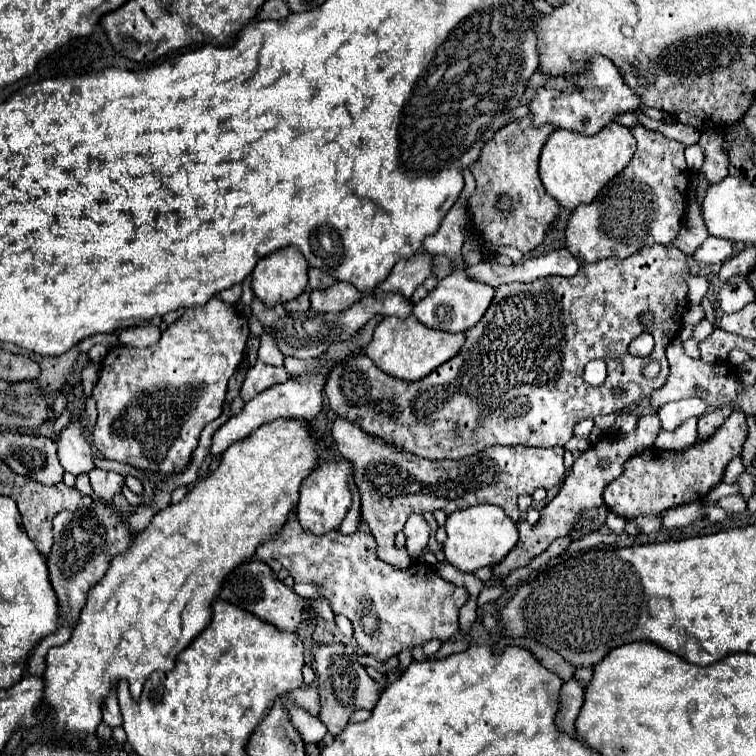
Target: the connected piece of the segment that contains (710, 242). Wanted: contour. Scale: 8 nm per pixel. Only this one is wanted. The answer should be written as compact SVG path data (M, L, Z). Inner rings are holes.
M709 236L695 252L693 258L703 264L715 264L715 262L725 262L733 256L733 242L721 240L717 236Z

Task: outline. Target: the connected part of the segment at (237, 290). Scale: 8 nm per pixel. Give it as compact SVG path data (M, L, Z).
M241 284L231 286L231 288L223 290L223 292L219 292L219 298L221 298L223 302L227 302L227 304L235 304L235 302L239 302L239 298L241 298Z

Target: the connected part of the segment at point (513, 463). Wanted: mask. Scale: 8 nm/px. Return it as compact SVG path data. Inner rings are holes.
M337 418L333 422L331 428L331 436L337 444L339 454L351 462L353 466L353 480L361 492L363 498L363 520L369 524L371 534L377 540L379 546L379 558L397 566L397 568L407 568L411 564L409 552L405 548L397 548L395 546L395 536L403 530L407 516L413 512L435 512L435 510L443 510L447 514L455 512L455 510L463 510L475 504L497 504L505 510L507 516L511 516L515 522L519 518L519 510L517 510L517 498L521 494L533 494L537 488L553 488L557 484L561 484L565 476L566 470L563 463L564 448L527 448L527 446L491 446L485 448L483 452L463 458L463 460L441 460L441 462L431 462L425 460L417 454L405 452L381 438L373 438L369 434L365 434L357 424L345 420L345 418Z

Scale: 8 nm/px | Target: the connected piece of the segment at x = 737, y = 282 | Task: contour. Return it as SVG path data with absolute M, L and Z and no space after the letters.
M737 274L733 276L719 292L719 306L725 314L733 314L739 312L743 306L747 306L749 302L755 300L755 294L749 286L749 282L745 280L745 274Z

